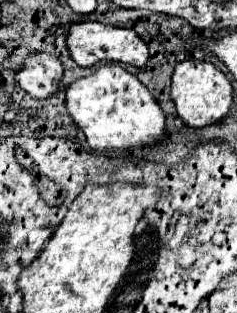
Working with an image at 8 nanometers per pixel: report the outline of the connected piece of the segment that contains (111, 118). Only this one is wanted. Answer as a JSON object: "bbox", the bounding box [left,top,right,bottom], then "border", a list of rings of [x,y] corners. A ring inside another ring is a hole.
{"bbox":[65,65,165,151],"border":[[[103,65],[97,71],[69,83],[65,107],[95,151],[117,151],[153,145],[163,135],[165,115],[149,89],[119,65]]]}

